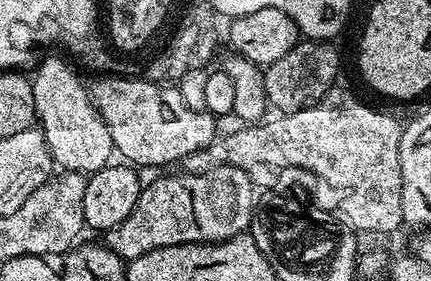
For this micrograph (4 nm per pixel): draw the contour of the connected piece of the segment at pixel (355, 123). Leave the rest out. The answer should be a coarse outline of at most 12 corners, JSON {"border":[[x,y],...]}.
{"border":[[348,91],[182,160],[284,174],[357,232],[405,226],[404,127]]}

